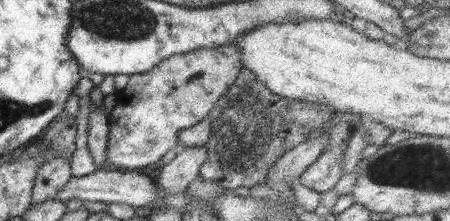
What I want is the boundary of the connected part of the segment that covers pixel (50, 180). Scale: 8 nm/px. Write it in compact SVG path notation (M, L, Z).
M52 158L48 164L37 169L32 189L31 204L50 201L55 192L70 180L69 163L62 158Z

